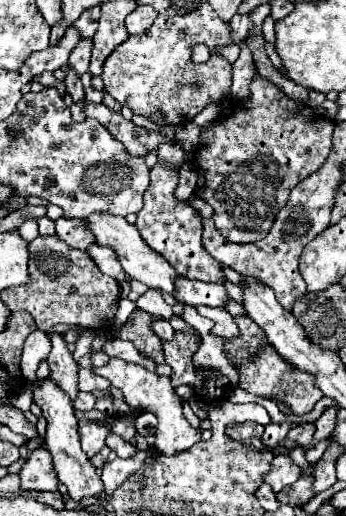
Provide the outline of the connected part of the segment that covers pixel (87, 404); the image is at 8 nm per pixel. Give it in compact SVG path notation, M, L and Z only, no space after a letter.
M78 392L78 396L74 398L74 408L88 412L94 408L94 402L96 402L96 398L90 392Z

